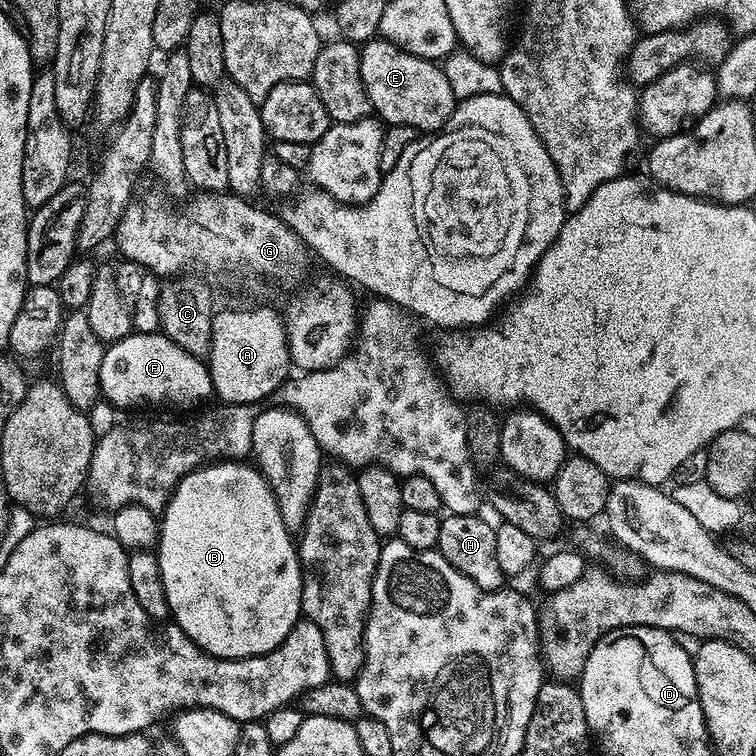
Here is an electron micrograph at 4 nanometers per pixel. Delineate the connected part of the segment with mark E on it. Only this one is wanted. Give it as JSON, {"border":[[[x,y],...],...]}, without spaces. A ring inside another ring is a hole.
{"border":[[[373,38],[360,48],[360,69],[372,111],[385,125],[401,124],[416,128],[420,134],[436,134],[452,117],[458,101],[439,63],[403,52],[389,40]]]}

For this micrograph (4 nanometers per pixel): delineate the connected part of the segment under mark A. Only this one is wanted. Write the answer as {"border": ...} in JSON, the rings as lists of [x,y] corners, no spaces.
{"border":[[[224,308],[213,311],[212,342],[206,357],[213,393],[217,401],[224,404],[259,405],[259,400],[267,398],[271,392],[279,393],[283,389],[294,365],[288,349],[288,330],[285,321],[276,317],[272,308]]]}

